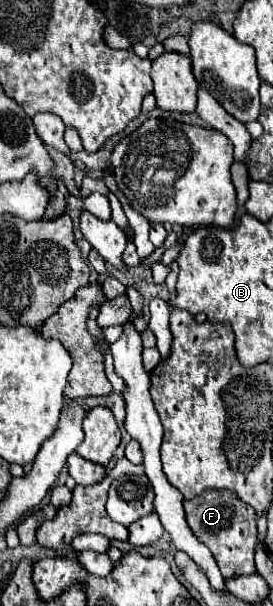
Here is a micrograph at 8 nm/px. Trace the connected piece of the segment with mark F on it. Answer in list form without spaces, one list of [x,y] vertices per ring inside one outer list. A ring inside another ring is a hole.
[[[205,490],[199,496],[185,500],[185,514],[187,524],[193,530],[193,534],[211,550],[221,574],[225,578],[231,576],[243,576],[255,572],[255,548],[257,542],[257,526],[255,526],[255,510],[247,508],[235,492],[231,490]]]

